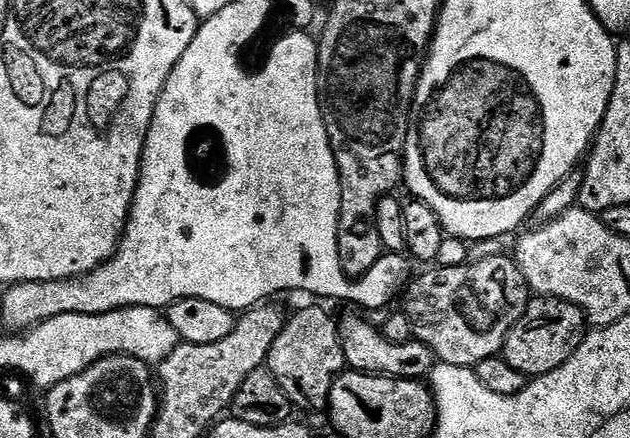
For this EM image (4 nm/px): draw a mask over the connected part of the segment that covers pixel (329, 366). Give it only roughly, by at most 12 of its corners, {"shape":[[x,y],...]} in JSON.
{"shape":[[288,317],[269,352],[292,407],[323,412],[346,366],[339,322]]}

